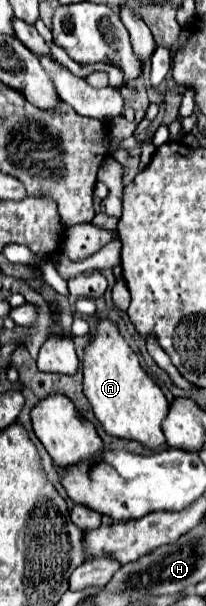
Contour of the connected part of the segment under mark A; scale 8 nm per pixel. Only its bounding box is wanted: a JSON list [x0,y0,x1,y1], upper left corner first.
[82,321,168,449]

